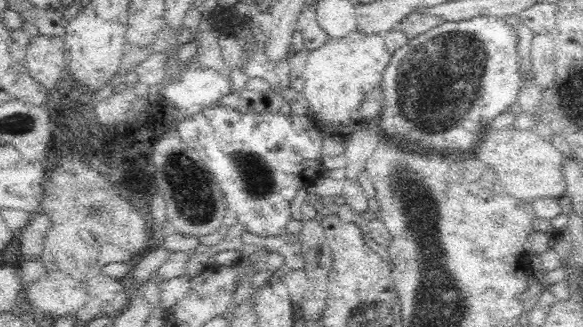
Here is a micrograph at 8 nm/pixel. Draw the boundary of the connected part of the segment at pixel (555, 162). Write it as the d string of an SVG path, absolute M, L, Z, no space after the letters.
M497 130L497 142L481 142L475 148L477 158L495 168L505 192L515 198L532 203L538 198L557 199L565 192L565 179L561 174L561 152L547 140L541 140L533 132L521 130Z

